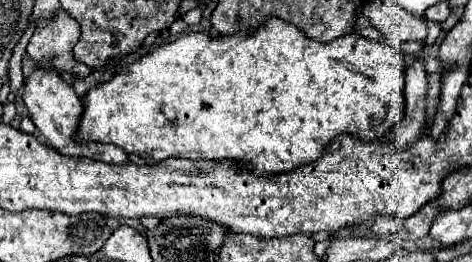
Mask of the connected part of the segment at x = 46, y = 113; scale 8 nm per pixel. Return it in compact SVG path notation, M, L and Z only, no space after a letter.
M36 68L26 82L24 104L30 112L30 118L36 126L36 130L38 130L40 138L48 146L56 148L58 152L62 152L66 156L84 156L84 158L100 160L100 162L106 162L106 164L126 164L128 162L128 154L122 152L122 148L118 148L118 146L98 144L96 140L78 140L78 124L80 124L80 118L82 118L82 112L84 112L84 104L76 96L72 86L62 82L58 72Z

